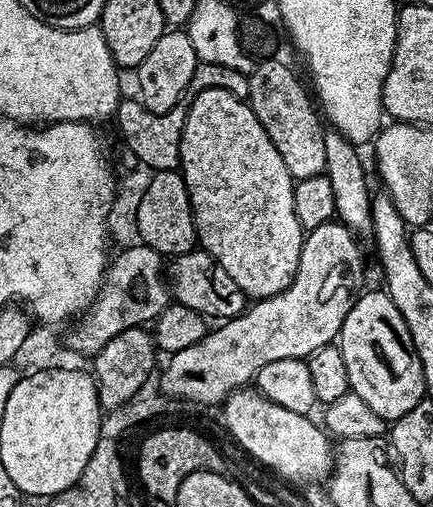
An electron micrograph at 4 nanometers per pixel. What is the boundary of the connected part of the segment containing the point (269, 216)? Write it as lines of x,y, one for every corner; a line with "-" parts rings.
218,88
203,90
196,93
192,99
188,101
189,109
183,126
179,171
187,186
187,194
193,211
193,221
197,227
197,239
200,247
211,253
216,258
217,264
223,266
223,270
227,270
227,274
231,274
231,282
235,282
235,286
239,286
239,290
243,290
246,297
252,298
254,301
266,300
275,294
279,294
295,278
295,270
299,266
299,254
307,235
306,229
301,227
299,218
295,214
295,194
293,193
295,181
293,175
287,170
287,165
283,163
279,150
275,150
275,142
271,142
271,138
267,138
267,130
263,130
263,126
259,126
259,118
255,118
255,114
246,101
239,99
227,90
219,90

